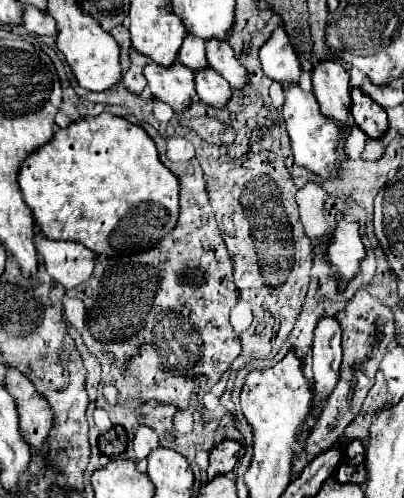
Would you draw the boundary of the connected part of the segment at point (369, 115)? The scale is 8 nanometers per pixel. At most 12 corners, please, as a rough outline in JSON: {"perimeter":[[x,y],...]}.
{"perimeter":[[353,88],[351,114],[369,136],[387,132],[387,112]]}

